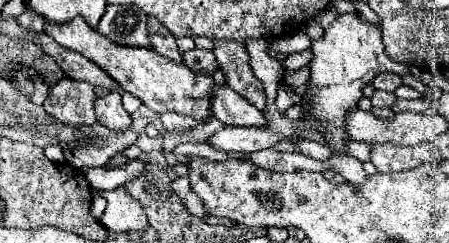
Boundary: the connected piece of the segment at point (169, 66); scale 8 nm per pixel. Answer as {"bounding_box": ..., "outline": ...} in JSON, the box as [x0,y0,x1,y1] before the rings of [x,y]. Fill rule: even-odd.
{"bounding_box":[44,16,214,120],"outline":[[[76,16],[66,24],[44,20],[44,32],[50,38],[54,38],[62,48],[78,52],[96,66],[100,66],[102,70],[106,70],[126,92],[138,96],[142,104],[146,104],[150,110],[158,114],[172,110],[184,116],[192,116],[196,120],[210,116],[210,88],[214,86],[212,76],[194,72],[184,62],[174,62],[150,48],[120,46],[110,38],[102,36],[100,32],[96,32],[94,28],[90,28],[82,16]]]}

